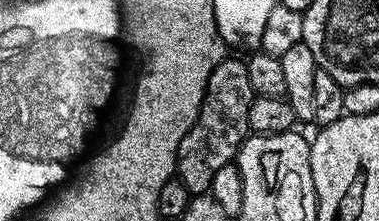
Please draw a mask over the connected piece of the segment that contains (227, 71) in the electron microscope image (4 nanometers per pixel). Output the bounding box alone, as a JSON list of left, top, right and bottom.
[175,57,253,196]

